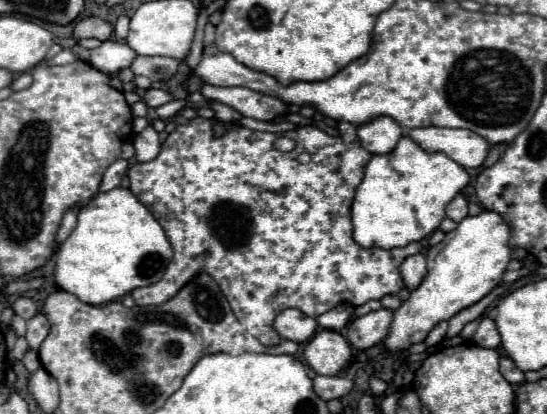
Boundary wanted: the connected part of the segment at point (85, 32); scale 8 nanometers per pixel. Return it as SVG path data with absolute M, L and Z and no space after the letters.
M84 17L74 27L74 39L98 39L108 41L114 27L112 23L100 19L100 17Z

